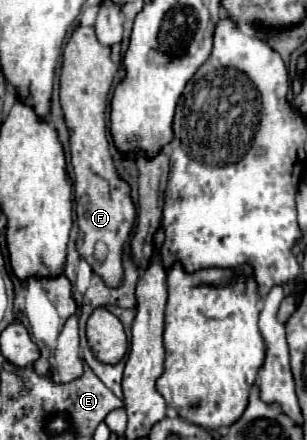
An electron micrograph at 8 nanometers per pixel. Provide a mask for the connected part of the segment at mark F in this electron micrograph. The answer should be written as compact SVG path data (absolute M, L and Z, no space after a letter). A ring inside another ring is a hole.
M78 25L66 47L64 47L64 63L62 63L62 75L60 75L60 103L62 103L62 111L66 117L66 125L72 131L70 135L70 151L72 151L72 167L74 167L74 207L76 207L76 219L78 219L78 241L76 241L76 249L78 253L90 263L90 267L94 269L94 273L98 273L106 285L120 285L122 281L122 249L124 243L132 231L134 219L136 219L136 209L134 203L130 199L130 187L118 179L114 165L112 165L112 155L110 155L110 143L106 137L106 121L104 121L104 113L106 113L106 99L116 75L116 63L112 61L112 49L106 45L100 45L100 41L94 35L94 27L84 27ZM98 241L104 241L108 245L108 255L104 261L98 261L94 257L94 245Z

